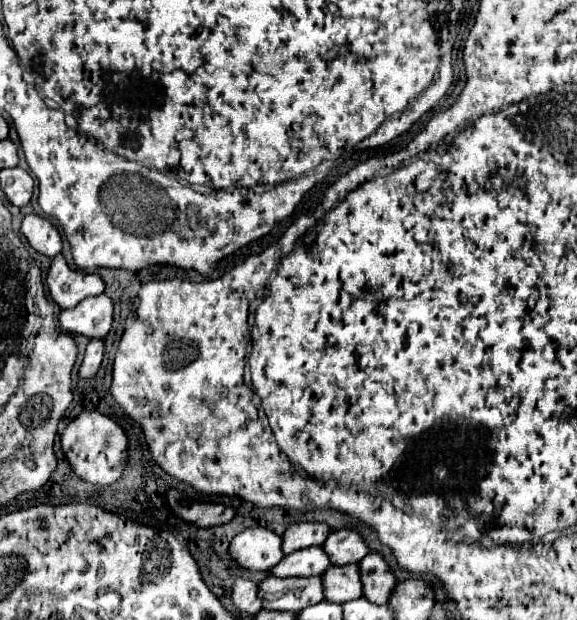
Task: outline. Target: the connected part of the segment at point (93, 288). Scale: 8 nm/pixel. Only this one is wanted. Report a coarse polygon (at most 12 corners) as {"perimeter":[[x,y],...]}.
{"perimeter":[[63,255],[51,263],[47,287],[61,309],[101,295],[99,275],[71,271]]}

